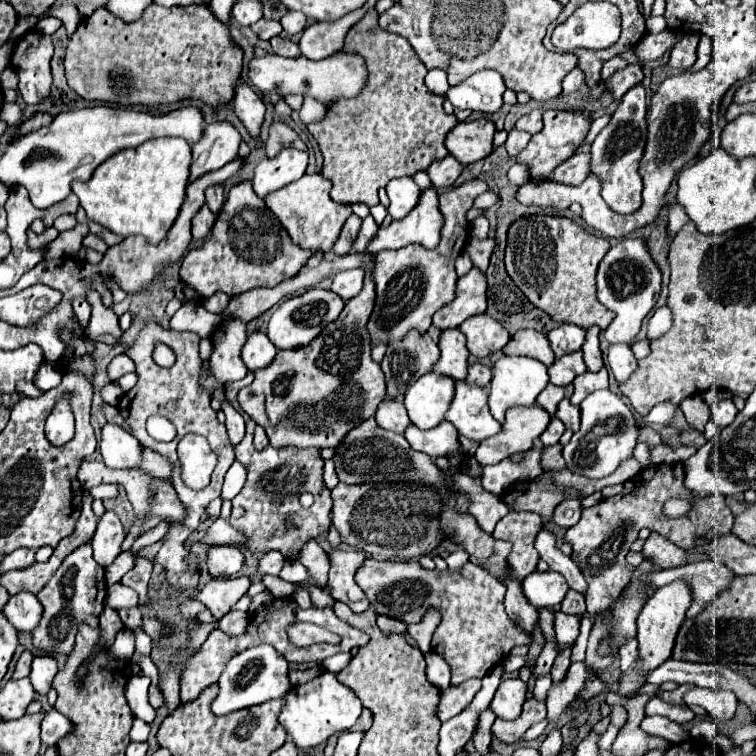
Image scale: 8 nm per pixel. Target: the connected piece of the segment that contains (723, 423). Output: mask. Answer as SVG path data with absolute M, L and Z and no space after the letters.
M722 399L718 405L712 407L712 419L716 421L716 425L718 425L720 429L728 427L728 425L734 421L736 415L738 415L738 409L736 409L736 405L732 403L732 399Z

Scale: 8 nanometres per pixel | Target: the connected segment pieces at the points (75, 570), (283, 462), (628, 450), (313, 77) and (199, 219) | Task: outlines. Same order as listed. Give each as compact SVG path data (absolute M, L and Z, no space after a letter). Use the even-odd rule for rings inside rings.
M84 543L78 549L74 549L60 565L60 569L54 573L50 583L38 593L38 599L42 601L44 615L40 625L32 631L34 645L46 653L58 651L68 655L74 649L74 639L80 625L98 627L98 617L104 609L106 599L106 585L104 581L98 583L98 573L104 573L100 565L92 559L92 543Z
M250 371L242 381L228 383L226 385L226 399L242 413L246 422L246 432L242 443L234 447L236 459L242 461L248 469L248 479L242 491L232 501L232 515L228 523L244 535L242 549L250 553L266 553L270 549L278 549L284 557L292 559L300 553L300 549L316 537L322 537L328 533L331 525L332 498L331 491L324 485L322 471L324 471L324 459L320 455L318 447L310 449L298 449L298 447L284 447L284 449L272 449L266 447L258 451L253 445L253 434L256 423L250 415L246 415L236 395L242 387L250 385L254 381L254 373ZM304 493L310 493L314 503L310 507L304 507L300 497Z
M608 389L590 393L580 405L580 413L582 413L580 429L572 435L570 443L562 449L566 465L572 473L590 479L608 477L618 469L622 461L630 459L634 453L634 447L640 437L640 427L634 419L634 413L622 401L620 395L614 395Z
M338 51L320 61L306 59L304 55L282 57L282 55L272 53L266 57L252 59L248 79L252 81L252 85L256 85L264 93L272 93L272 95L280 95L280 97L286 97L288 93L298 93L302 97L308 95L308 97L314 97L316 101L320 101L322 105L330 107L338 99L352 99L352 97L360 95L366 85L368 71L366 71L364 57L360 57L356 53Z
M204 205L202 211L198 211L198 215L194 217L194 223L192 223L192 235L194 235L194 239L204 239L204 237L208 237L210 231L212 231L214 221L216 221L214 213Z

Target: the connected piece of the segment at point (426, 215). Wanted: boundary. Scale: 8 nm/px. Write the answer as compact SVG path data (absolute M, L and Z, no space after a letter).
M436 187L422 189L418 205L400 221L392 221L388 229L380 229L376 239L368 245L368 253L376 255L382 249L398 249L406 243L420 243L434 249L440 243L444 217L438 209Z

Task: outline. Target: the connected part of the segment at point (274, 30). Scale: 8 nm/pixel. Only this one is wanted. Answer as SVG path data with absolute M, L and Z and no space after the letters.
M266 17L258 19L256 23L252 23L252 25L250 25L250 29L252 29L260 39L266 39L266 41L282 33L282 25L280 25L280 21L266 19Z

